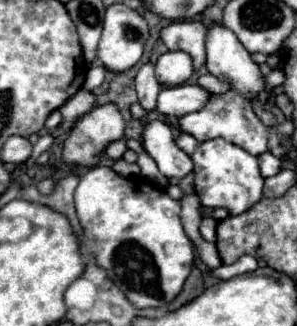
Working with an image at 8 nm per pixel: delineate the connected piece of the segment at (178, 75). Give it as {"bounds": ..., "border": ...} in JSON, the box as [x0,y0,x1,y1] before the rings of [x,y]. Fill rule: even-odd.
{"bounds":[156,51,192,87],"border":[[[168,51],[156,63],[156,77],[164,87],[184,85],[192,77],[192,59],[182,51]]]}

